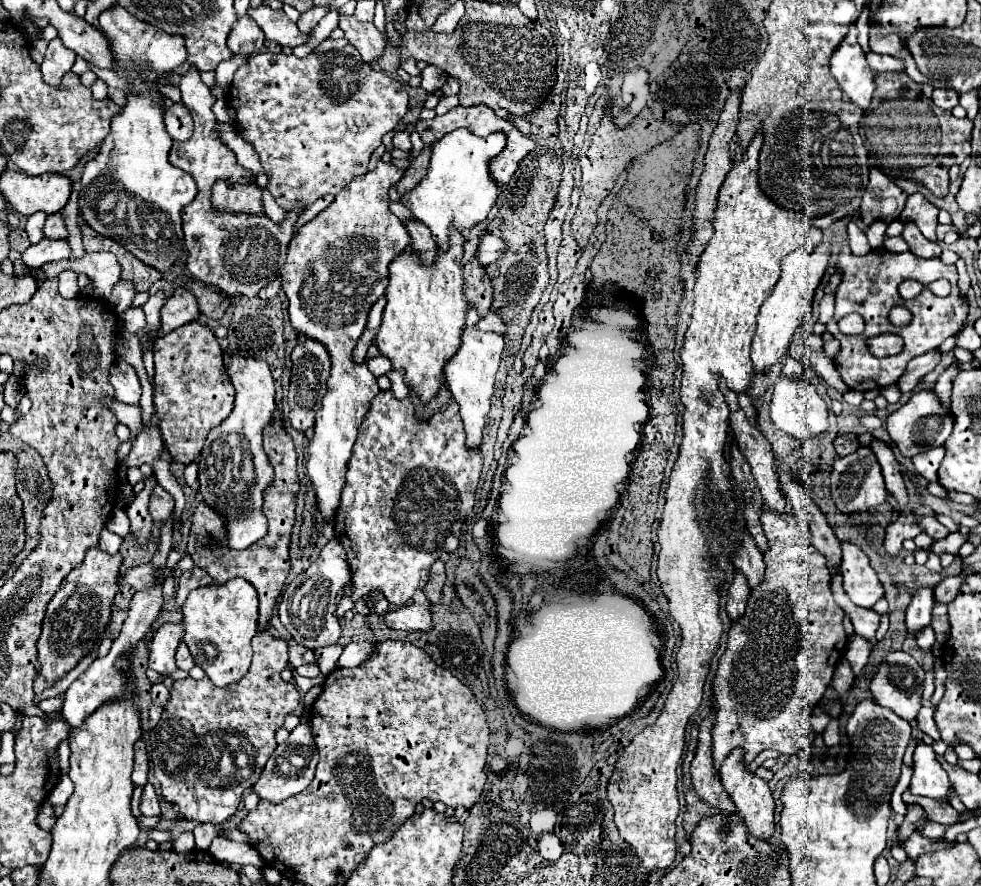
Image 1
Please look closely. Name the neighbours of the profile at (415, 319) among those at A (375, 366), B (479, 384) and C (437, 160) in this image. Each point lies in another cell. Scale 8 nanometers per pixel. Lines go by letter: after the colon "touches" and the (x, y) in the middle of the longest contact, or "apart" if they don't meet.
A: touches (386, 358)
B: touches (456, 352)
C: touches (448, 239)

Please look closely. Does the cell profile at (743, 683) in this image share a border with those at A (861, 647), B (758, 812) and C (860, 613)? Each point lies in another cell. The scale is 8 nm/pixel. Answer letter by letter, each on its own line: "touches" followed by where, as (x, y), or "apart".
A: touches (845, 647)
B: touches (729, 755)
C: touches (834, 599)

